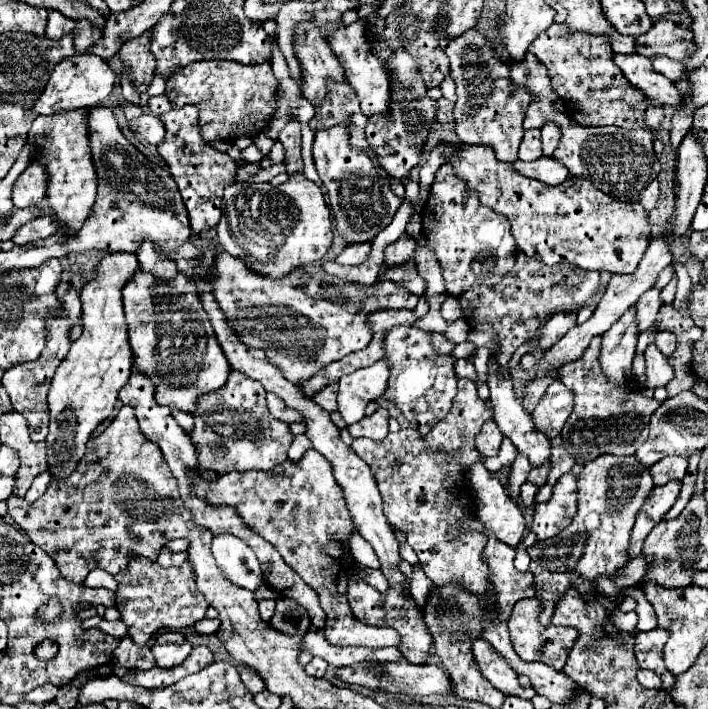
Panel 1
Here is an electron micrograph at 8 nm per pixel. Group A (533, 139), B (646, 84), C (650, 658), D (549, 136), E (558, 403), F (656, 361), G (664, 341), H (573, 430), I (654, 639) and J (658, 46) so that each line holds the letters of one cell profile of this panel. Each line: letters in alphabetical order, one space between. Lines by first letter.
A
B
C I
D
E
F
G
H
J

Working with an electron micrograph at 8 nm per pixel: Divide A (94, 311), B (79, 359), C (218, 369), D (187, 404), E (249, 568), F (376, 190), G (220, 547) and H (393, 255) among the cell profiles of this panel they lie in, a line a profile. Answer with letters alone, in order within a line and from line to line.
A B
C D
E G
F
H

